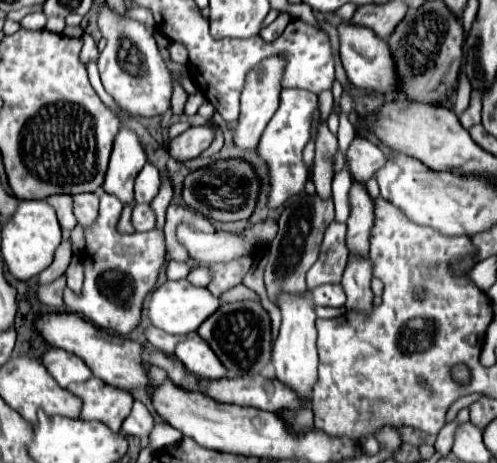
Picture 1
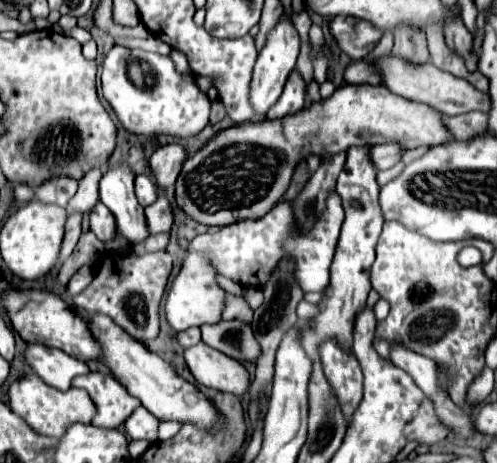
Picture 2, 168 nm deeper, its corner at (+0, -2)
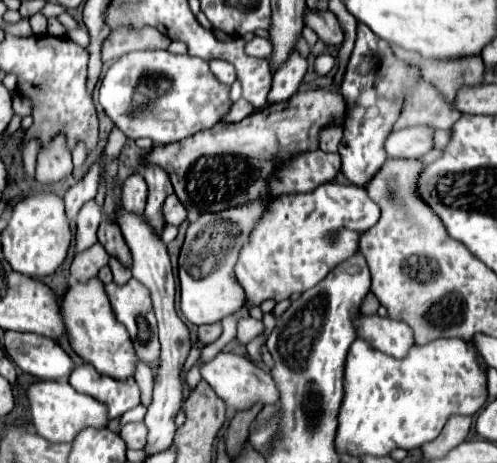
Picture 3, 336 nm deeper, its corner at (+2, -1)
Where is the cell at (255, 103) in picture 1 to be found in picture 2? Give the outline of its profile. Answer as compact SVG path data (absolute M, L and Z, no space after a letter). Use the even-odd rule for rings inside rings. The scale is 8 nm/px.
M283 14L283 18L279 20L279 26L275 26L271 30L271 34L267 36L267 42L265 42L263 50L259 52L259 58L257 58L257 64L255 64L255 70L253 70L251 104L253 104L255 112L257 112L257 118L265 118L267 110L281 96L285 80L291 74L291 70L295 68L295 62L297 62L297 56L299 56L299 46L301 46L301 40L299 40L299 34L297 34L297 30L295 30L295 26L291 22L291 16Z

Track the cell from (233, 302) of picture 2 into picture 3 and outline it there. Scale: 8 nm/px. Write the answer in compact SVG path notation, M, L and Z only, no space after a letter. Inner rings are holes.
M241 317L237 323L237 339L247 345L249 339L257 337L257 333L261 333L261 321L253 319L253 317Z

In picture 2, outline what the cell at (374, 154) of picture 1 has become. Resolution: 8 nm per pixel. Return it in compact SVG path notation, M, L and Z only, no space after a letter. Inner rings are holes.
M373 146L371 150L371 158L373 164L377 166L377 170L385 170L395 166L405 150L399 150L399 146Z

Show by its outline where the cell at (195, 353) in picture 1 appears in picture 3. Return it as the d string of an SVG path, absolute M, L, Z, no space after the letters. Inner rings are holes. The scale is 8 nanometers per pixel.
M217 353L211 361L205 361L199 365L201 377L213 387L213 391L229 405L235 407L235 411L249 409L249 405L257 401L265 401L265 405L273 405L279 401L279 389L275 387L275 381L269 373L253 365L253 361L233 355L233 353Z

